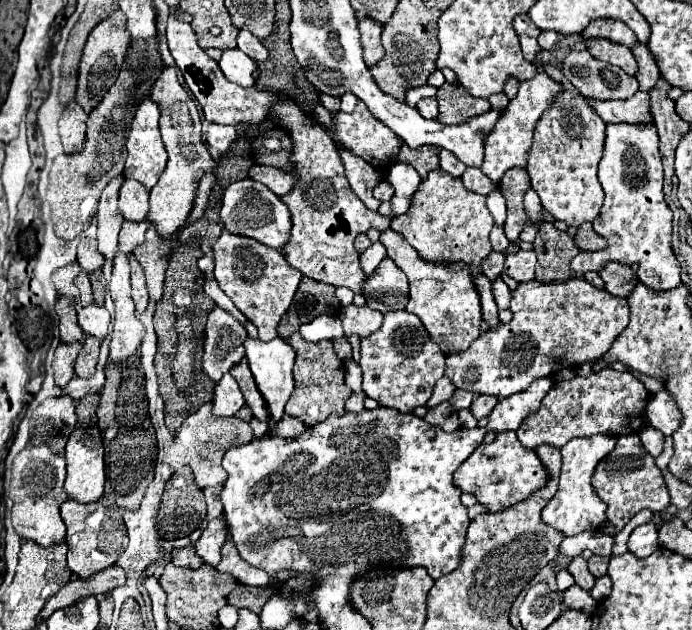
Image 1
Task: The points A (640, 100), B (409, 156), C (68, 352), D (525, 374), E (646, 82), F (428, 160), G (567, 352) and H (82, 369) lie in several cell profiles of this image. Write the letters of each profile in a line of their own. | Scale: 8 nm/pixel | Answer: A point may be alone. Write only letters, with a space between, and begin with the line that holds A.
A
B F
C
D G
E
H

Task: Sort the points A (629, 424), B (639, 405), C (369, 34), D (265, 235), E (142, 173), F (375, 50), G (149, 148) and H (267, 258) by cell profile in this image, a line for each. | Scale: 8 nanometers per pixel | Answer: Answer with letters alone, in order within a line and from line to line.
A B
C F
D
E G
H

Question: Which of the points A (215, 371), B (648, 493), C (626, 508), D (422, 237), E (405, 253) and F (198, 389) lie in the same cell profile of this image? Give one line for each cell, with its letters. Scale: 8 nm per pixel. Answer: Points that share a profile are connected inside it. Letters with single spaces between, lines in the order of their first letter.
A
B C
D
E
F

